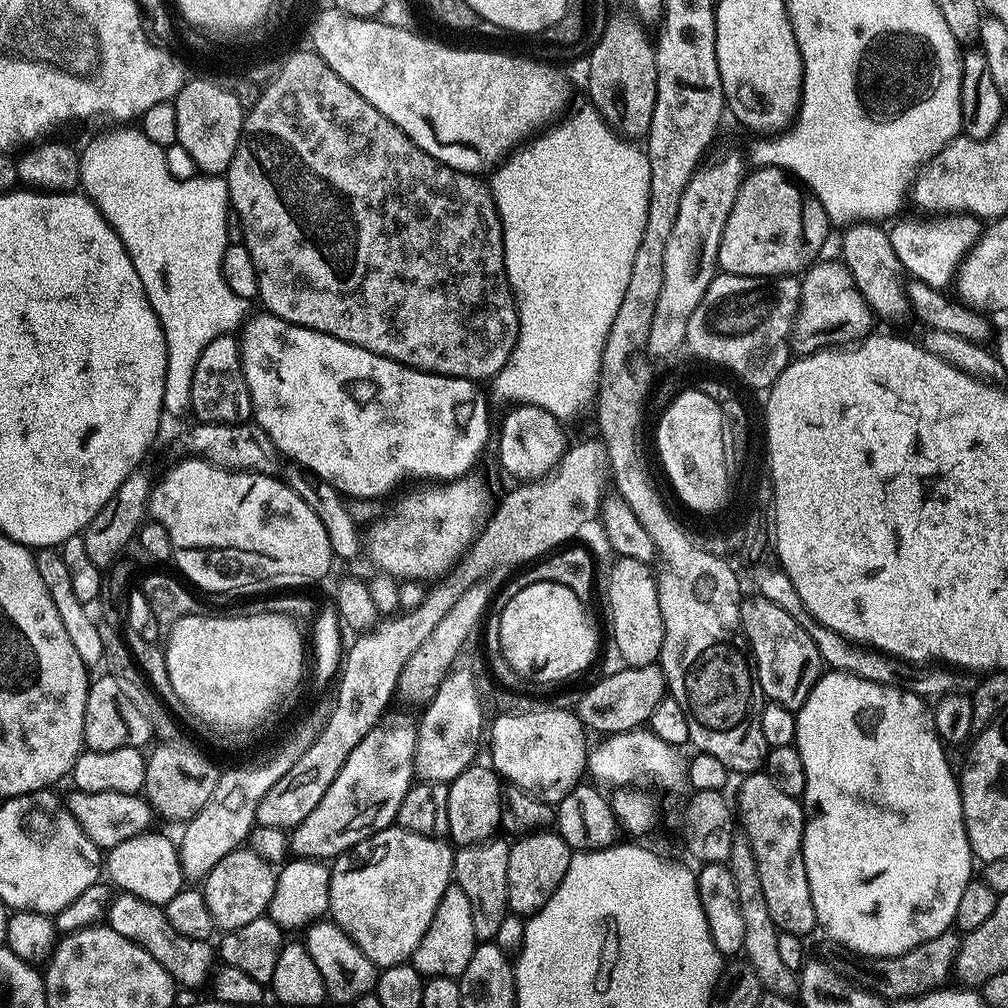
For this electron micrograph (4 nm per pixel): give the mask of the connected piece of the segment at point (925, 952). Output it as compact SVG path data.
M949 930L938 934L938 938L930 938L930 942L922 942L922 946L914 946L914 950L897 956L844 960L840 964L839 971L846 974L853 985L879 996L882 1000L908 1002L915 997L925 996L927 992L943 989L949 983L960 941L961 937L955 931Z

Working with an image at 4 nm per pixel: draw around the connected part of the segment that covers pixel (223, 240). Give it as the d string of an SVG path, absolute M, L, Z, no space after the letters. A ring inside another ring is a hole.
M116 126L113 132L104 132L101 136L96 136L88 145L84 152L79 153L80 158L80 188L83 195L87 196L96 205L106 218L106 222L116 231L118 238L122 238L122 246L130 254L134 262L134 270L138 270L138 278L142 278L142 286L150 298L150 306L154 306L154 314L158 314L160 325L164 327L164 337L166 338L166 350L168 351L168 361L166 362L166 386L164 387L164 411L171 416L188 416L192 411L192 371L206 346L214 342L214 338L227 336L235 333L245 321L244 311L250 308L249 301L238 298L230 286L226 286L226 278L222 278L222 254L228 249L230 237L228 237L228 216L230 220L230 201L228 199L228 181L224 176L197 175L189 180L179 180L166 170L166 158L164 149L159 148L146 134L141 132L136 126Z

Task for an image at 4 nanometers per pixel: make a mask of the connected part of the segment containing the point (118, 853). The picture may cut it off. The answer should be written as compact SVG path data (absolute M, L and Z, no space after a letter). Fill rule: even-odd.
M155 830L126 838L126 842L118 842L118 846L107 849L106 876L109 876L107 879L120 892L129 892L146 902L161 906L170 902L170 898L174 898L174 894L178 894L186 884L186 877L180 869L180 854L173 837L171 840Z

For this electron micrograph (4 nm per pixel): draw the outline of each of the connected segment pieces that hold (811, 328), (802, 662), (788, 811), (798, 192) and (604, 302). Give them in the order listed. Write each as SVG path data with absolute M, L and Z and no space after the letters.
M816 262L800 280L800 308L792 325L790 348L796 354L811 354L859 342L873 331L874 313L856 289L852 274L843 262Z
M759 594L741 599L740 621L765 697L778 706L799 710L822 675L822 661L814 638L782 606Z
M763 770L745 775L741 780L744 781L736 800L734 796L734 808L742 835L758 864L758 882L762 882L762 894L766 894L766 910L770 910L770 918L774 918L780 932L808 938L818 925L804 861L804 805L797 797L778 790Z
M761 166L757 172L749 171L743 182L740 184L738 194L734 198L734 206L730 210L730 218L726 218L726 226L722 234L722 242L718 246L718 258L716 263L721 273L729 276L767 276L769 278L774 276L790 276L793 274L800 274L805 271L817 259L816 256L824 248L824 243L828 240L828 228L830 229L830 221L826 210L818 202L818 198L809 192L807 188L801 186L789 173L785 172L779 166Z
M585 106L577 116L572 117L570 120L565 119L556 127L545 131L524 147L514 152L496 171L493 171L490 176L490 187L492 190L492 197L496 203L496 209L500 215L502 222L502 230L504 231L504 273L508 275L508 285L512 288L512 294L516 298L516 313L520 319L520 333L516 339L514 350L510 354L510 358L506 362L506 366L502 366L502 370L496 376L491 377L490 385L492 384L491 395L501 400L502 403L508 404L507 406L519 406L525 404L526 406L538 406L542 410L546 410L550 414L554 414L557 420L561 422L569 422L584 407L591 405L596 398L596 389L600 382L600 363L602 362L602 350L606 342L606 334L610 334L610 322L614 322L614 314L618 314L618 306L622 306L622 294L626 294L626 282L630 282L630 270L634 267L634 254L638 254L638 242L642 242L642 230L646 230L646 214L650 206L650 162L648 161L648 153L643 147L637 146L635 143L629 142L622 136L616 135L611 128L608 127L607 122L601 118L600 113L591 106Z

